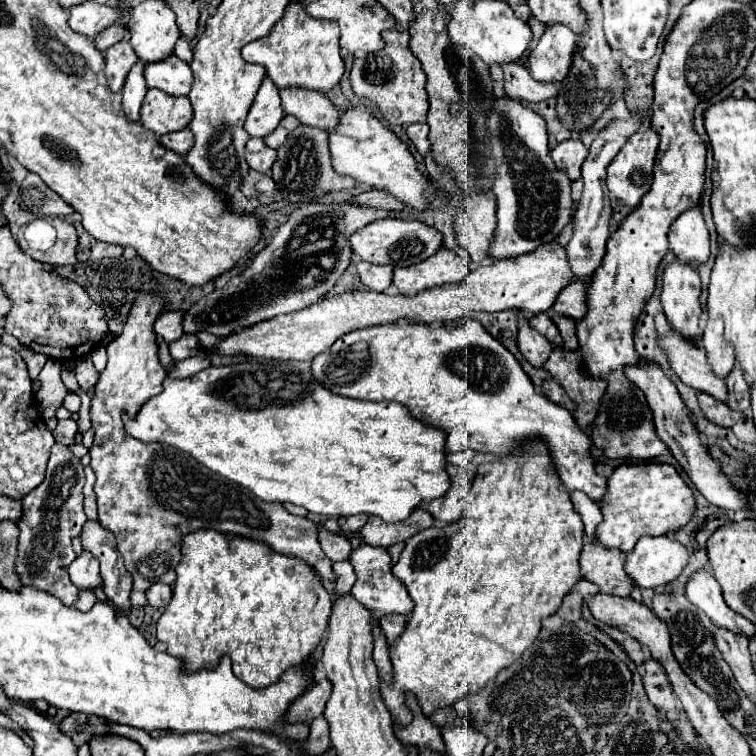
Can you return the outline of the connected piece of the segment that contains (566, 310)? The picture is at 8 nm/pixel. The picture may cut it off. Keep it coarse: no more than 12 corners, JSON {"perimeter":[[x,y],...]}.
{"perimeter":[[583,282],[567,284],[549,312],[579,322],[585,316]]}

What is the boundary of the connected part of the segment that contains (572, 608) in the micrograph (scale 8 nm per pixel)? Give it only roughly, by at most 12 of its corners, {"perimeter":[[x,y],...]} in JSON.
{"perimeter":[[571,590],[557,616],[565,622],[581,620],[583,596]]}

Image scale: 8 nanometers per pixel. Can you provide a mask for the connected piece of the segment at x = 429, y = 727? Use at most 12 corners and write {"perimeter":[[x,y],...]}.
{"perimeter":[[413,706],[413,722],[405,728],[395,726],[403,744],[415,744],[445,754],[441,730]]}

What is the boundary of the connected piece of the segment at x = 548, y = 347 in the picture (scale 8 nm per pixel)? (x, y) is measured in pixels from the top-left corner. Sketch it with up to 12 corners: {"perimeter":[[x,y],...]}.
{"perimeter":[[523,312],[517,346],[521,354],[541,368],[553,352],[545,336],[535,334]]}

